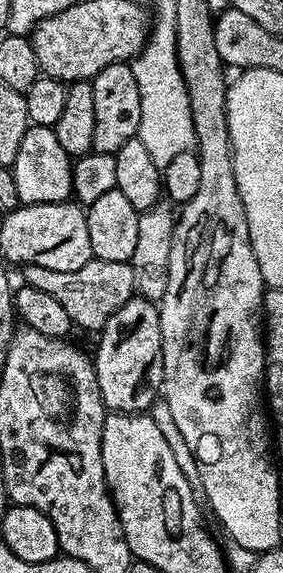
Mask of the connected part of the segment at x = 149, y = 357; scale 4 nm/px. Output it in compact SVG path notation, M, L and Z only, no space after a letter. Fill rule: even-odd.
M135 295L99 330L97 357L92 358L99 395L111 413L145 413L162 396L165 383L161 346L161 310Z

